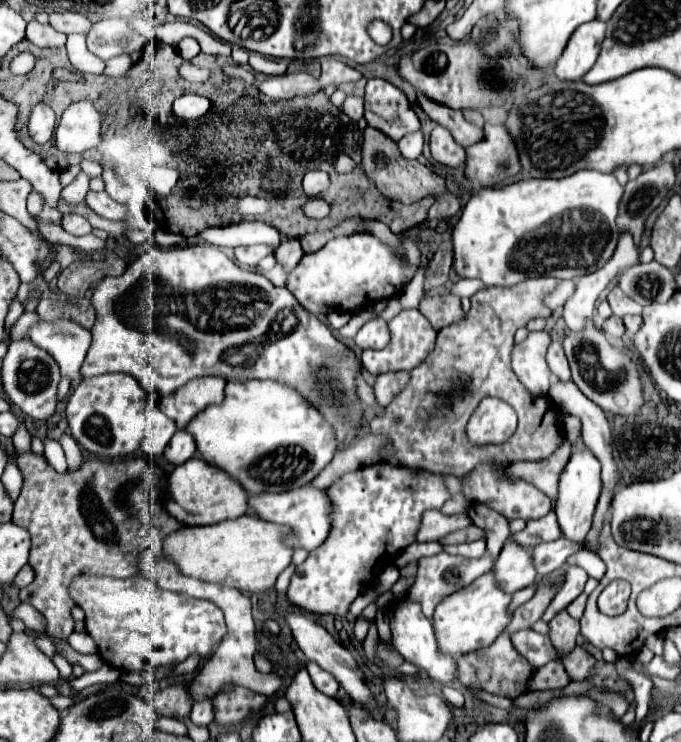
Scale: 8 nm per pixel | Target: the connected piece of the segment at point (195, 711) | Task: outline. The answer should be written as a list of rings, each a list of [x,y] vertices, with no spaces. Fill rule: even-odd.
[[[212,698],[206,702],[196,702],[190,710],[190,720],[196,726],[208,726],[214,720],[214,710],[212,710]]]

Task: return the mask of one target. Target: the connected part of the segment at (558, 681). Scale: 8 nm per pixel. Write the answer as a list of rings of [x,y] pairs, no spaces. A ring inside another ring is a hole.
[[[548,662],[540,670],[534,672],[528,682],[528,690],[550,690],[550,688],[566,688],[572,682],[562,662]]]

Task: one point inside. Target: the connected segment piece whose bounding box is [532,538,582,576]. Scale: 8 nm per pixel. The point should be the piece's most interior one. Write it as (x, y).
(547, 557)

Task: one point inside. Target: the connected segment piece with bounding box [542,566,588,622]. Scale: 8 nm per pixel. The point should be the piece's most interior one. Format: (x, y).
(575, 577)

